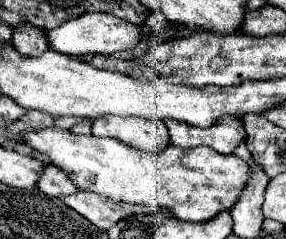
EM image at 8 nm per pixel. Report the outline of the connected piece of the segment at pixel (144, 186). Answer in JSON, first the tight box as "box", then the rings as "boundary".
{"box":[25,128,251,222],"boundary":[[[43,128],[25,132],[27,144],[51,158],[53,166],[63,170],[79,190],[97,192],[115,202],[143,204],[151,208],[169,210],[185,222],[209,222],[217,214],[231,210],[249,182],[251,166],[237,156],[217,154],[209,146],[177,148],[167,146],[163,154],[151,156],[133,150],[115,138],[77,136],[69,130]]]}

